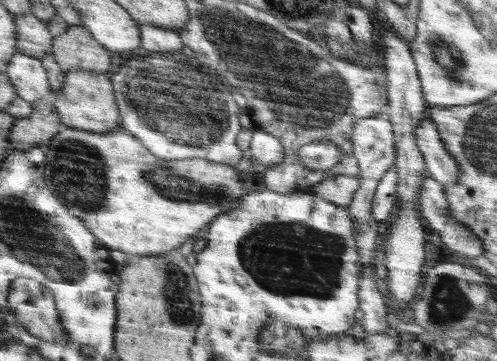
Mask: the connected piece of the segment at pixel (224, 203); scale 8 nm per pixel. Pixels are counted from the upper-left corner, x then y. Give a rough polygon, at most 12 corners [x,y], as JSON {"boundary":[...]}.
{"boundary":[[63,127],[51,193],[105,246],[161,255],[247,195],[235,166]]}

